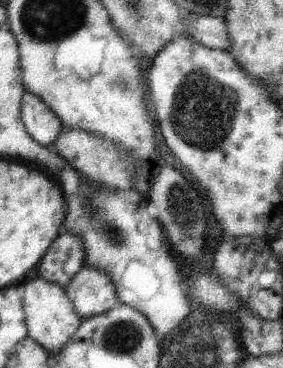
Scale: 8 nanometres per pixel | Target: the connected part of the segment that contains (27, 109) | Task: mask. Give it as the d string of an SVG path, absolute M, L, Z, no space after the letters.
M24 92L20 116L26 133L36 142L49 147L55 144L63 128L62 121L42 103L42 99Z

